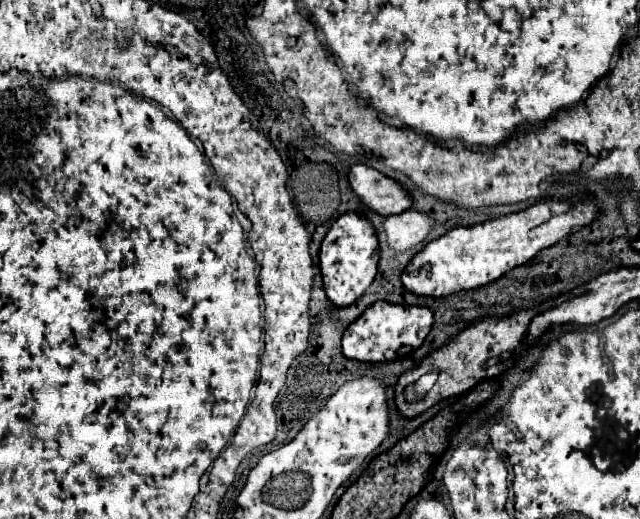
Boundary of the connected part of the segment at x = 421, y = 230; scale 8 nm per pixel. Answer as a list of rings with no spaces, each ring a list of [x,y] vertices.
[[[410,208],[402,214],[388,216],[384,228],[386,228],[388,244],[394,250],[404,252],[412,246],[418,246],[430,234],[430,230],[434,228],[434,218],[426,212],[418,212]]]

